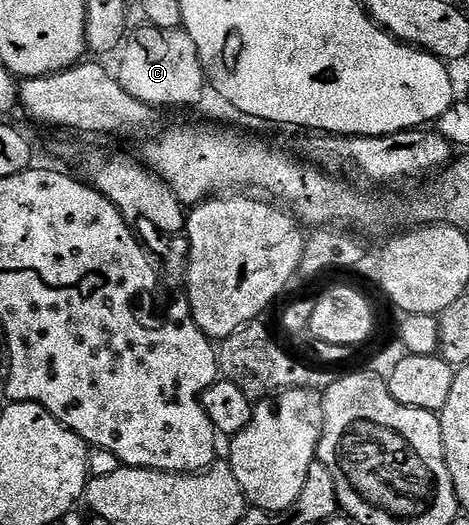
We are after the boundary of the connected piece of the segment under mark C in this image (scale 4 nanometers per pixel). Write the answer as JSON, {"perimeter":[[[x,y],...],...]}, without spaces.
{"perimeter":[[[141,25],[127,36],[122,50],[119,52],[120,71],[118,78],[122,89],[130,93],[130,97],[138,97],[146,105],[157,109],[164,107],[192,107],[204,99],[206,80],[202,61],[198,57],[198,49],[194,49],[194,41],[183,29],[158,29]]]}

